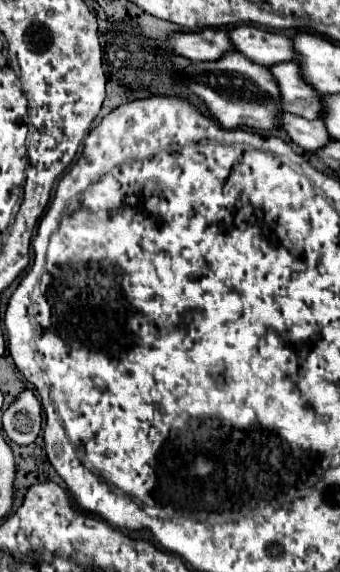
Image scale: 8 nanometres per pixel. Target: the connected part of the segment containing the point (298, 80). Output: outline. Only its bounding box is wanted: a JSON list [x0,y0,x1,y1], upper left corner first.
[272,63,322,119]

